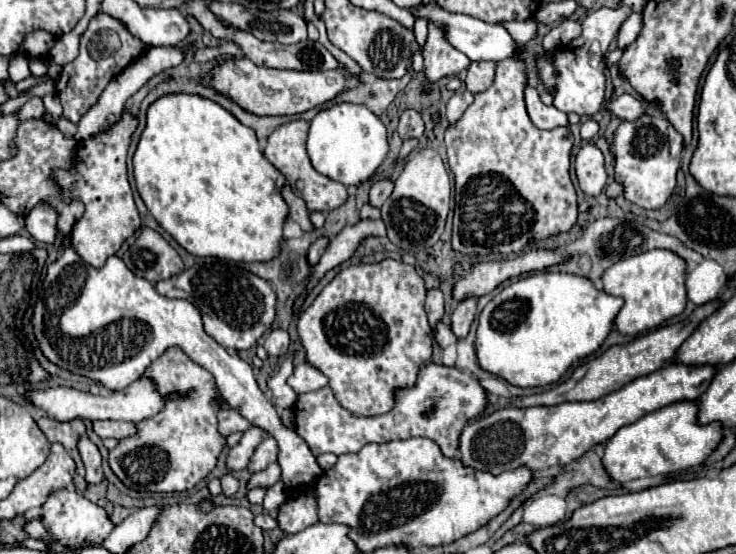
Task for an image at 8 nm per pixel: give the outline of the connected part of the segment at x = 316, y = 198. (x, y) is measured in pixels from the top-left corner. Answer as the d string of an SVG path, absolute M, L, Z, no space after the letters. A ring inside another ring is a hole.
M291 121L285 123L281 127L277 127L271 135L269 135L269 143L265 147L265 157L283 173L285 181L291 185L293 193L299 195L309 211L321 211L321 213L329 213L333 209L337 209L339 205L343 205L347 201L347 187L343 183L337 183L321 173L317 173L307 157L305 151L305 141L307 141L307 131L309 131L309 123L307 121Z

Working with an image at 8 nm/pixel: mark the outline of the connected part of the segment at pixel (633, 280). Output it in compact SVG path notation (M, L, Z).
M653 249L611 265L611 269L603 275L603 291L625 299L625 305L615 319L617 331L623 335L639 335L663 325L671 317L681 315L687 303L685 275L687 263L667 249Z

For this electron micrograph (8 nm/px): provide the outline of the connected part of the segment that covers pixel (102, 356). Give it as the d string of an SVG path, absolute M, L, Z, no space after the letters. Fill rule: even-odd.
M67 247L47 269L43 291L33 313L33 331L49 361L71 373L89 377L111 391L125 389L141 377L165 349L181 347L215 377L221 395L233 409L277 439L281 479L287 487L313 485L323 473L307 443L281 423L277 409L257 387L251 365L229 355L203 331L201 313L189 301L159 295L147 279L135 277L117 255L111 255L101 269L95 269L73 247Z

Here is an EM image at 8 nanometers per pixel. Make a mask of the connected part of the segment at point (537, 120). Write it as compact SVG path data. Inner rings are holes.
M527 87L525 89L525 101L527 101L527 111L535 127L539 129L555 129L555 127L567 127L567 115L559 111L557 107L547 107L541 103L537 89Z

